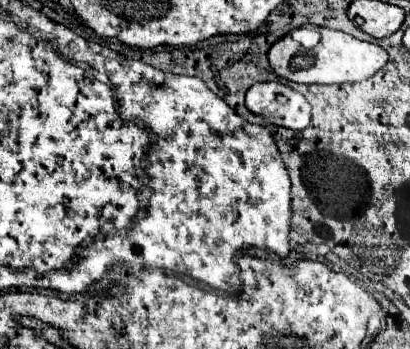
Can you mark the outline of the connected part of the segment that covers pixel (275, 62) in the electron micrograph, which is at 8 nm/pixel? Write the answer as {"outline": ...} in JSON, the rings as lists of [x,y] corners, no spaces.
{"outline":[[[317,28],[321,40],[313,48],[303,48],[291,38],[291,34],[277,40],[269,50],[269,64],[273,70],[291,82],[297,84],[343,84],[343,82],[363,82],[377,74],[387,64],[387,52],[379,44],[363,42],[355,36],[349,36],[339,30]]]}

